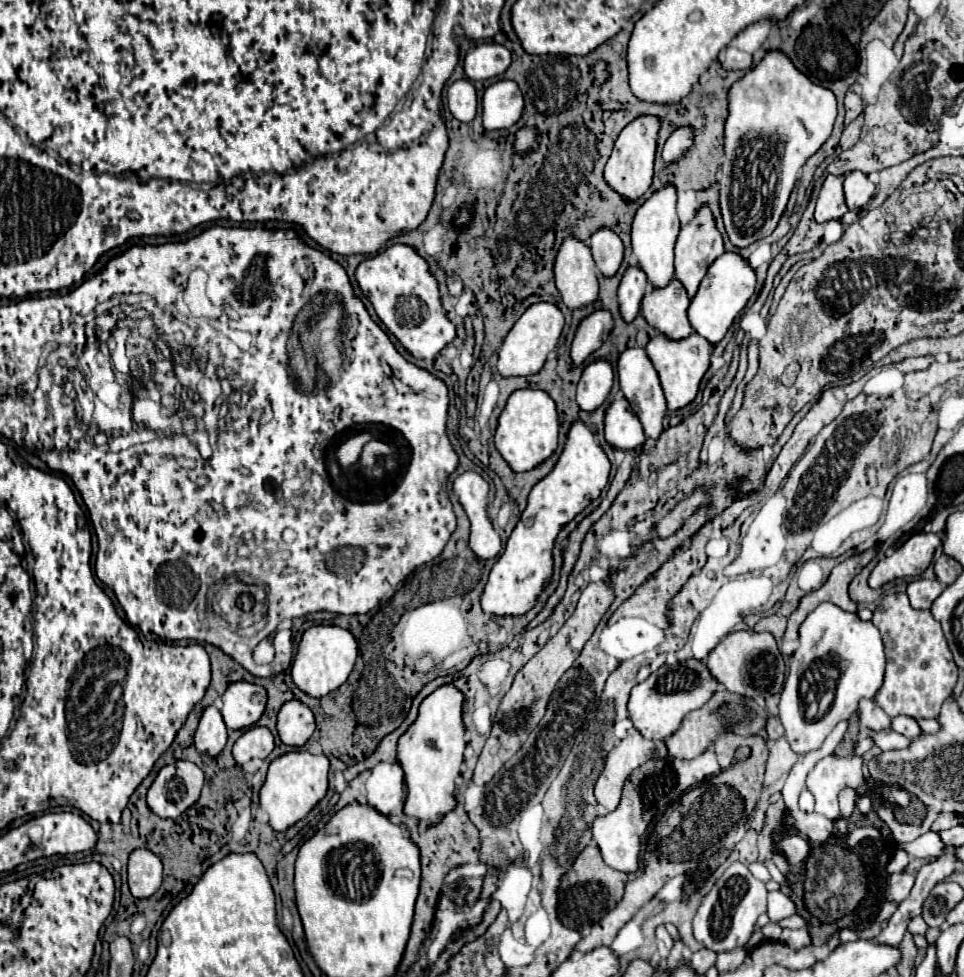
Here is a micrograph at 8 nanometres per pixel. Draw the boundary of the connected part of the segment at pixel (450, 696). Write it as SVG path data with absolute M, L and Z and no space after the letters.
M441 685L431 695L427 695L419 705L417 719L409 725L409 729L399 737L397 745L397 761L401 763L405 771L405 783L407 783L407 801L405 801L405 813L413 819L427 821L429 825L435 825L441 821L441 817L455 809L455 777L459 775L459 767L463 763L463 751L465 751L465 727L463 727L463 693L453 685Z

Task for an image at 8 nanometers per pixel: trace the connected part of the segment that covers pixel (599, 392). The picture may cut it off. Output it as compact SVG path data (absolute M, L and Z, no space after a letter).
M605 357L585 365L581 381L577 385L579 407L585 411L597 409L607 399L611 385L613 385L613 369Z

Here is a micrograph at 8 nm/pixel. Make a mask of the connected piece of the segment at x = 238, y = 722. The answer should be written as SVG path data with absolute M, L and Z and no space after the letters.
M235 681L223 693L221 715L229 729L251 727L265 711L267 693L261 685L249 681Z

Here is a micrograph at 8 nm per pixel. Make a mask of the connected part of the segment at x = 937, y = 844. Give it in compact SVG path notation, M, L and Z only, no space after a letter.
M929 831L921 837L917 837L915 841L909 841L907 845L897 845L899 849L903 849L909 857L919 857L919 859L935 859L943 853L945 845L943 841L939 839L937 833Z

